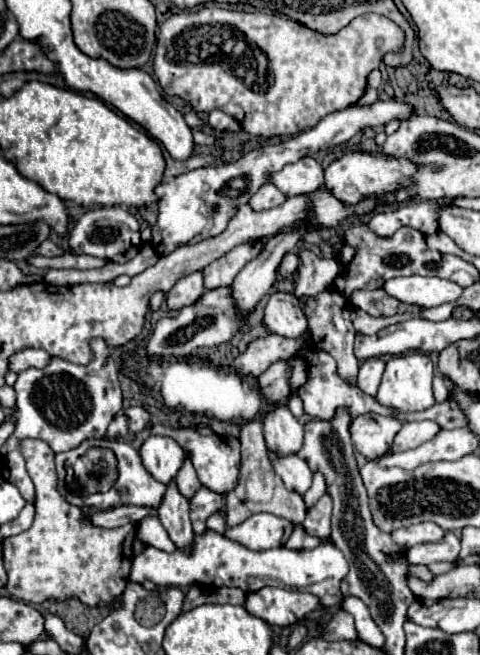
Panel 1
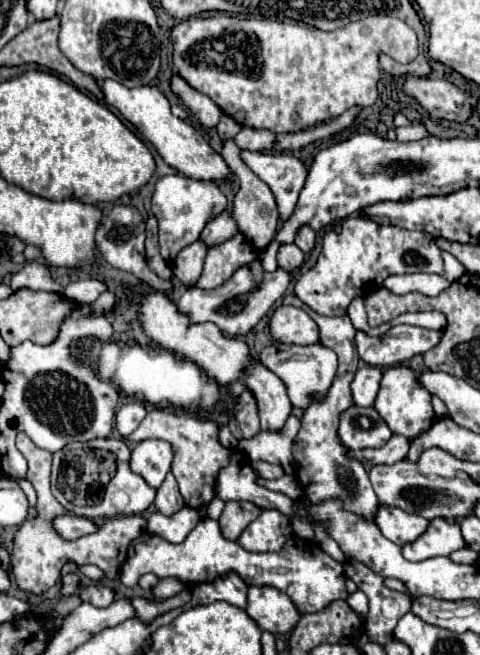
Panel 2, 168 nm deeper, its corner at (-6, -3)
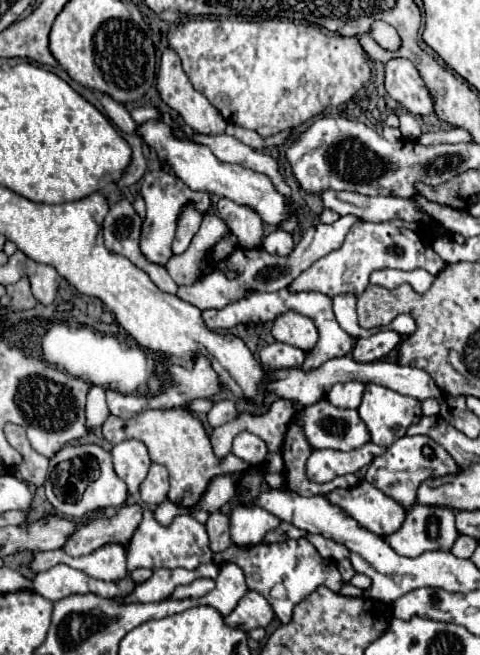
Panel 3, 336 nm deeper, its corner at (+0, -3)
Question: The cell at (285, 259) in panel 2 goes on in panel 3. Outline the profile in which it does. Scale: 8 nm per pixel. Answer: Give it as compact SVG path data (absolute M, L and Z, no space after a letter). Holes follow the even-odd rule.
M275 230L271 232L265 240L263 240L263 248L271 254L279 254L279 256L287 256L293 248L295 248L295 240L287 230Z

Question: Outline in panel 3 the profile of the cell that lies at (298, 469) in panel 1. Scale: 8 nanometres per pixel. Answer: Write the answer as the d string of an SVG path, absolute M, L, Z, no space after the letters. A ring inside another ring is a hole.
M241 432L233 440L233 454L237 458L241 458L245 464L257 466L267 456L267 444L259 436L255 436L251 432Z

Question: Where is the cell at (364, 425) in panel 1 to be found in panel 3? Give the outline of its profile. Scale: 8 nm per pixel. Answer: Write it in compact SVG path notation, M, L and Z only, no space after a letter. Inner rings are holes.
M321 400L321 402L297 412L295 422L299 426L303 426L305 438L313 450L323 450L323 448L355 450L369 442L369 432L365 428L365 424L361 422L357 410L341 410L341 408L335 408L333 404L329 404L327 400Z

